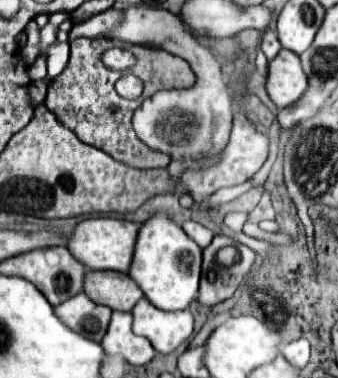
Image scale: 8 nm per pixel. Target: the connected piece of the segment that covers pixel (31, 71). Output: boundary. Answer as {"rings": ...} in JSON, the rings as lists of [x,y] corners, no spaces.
{"rings":[[[39,56],[28,68],[28,74],[32,82],[43,80],[47,75],[47,63],[45,56]]]}

